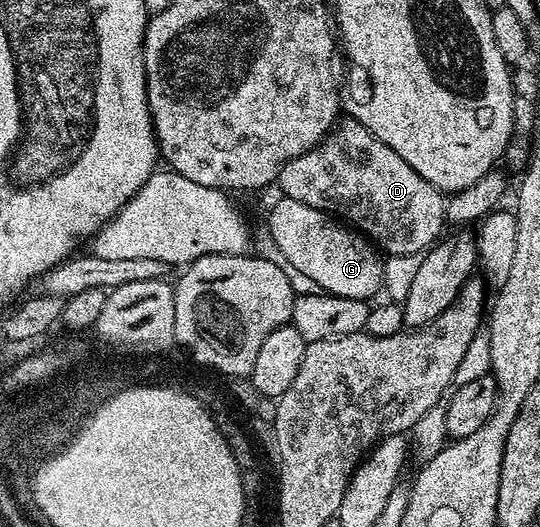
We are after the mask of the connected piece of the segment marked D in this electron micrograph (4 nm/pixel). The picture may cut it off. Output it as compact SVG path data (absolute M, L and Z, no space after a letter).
M352 117L342 118L318 147L312 147L309 151L305 151L299 157L291 160L277 175L276 186L281 187L280 194L284 198L294 199L303 205L311 205L311 209L319 209L346 224L352 225L360 234L372 240L382 252L389 255L421 255L430 250L442 238L443 232L441 230L447 227L446 196L437 188L432 187L426 179L419 177L419 173L415 173L415 169L411 169L411 165L407 165L407 161L403 161L403 157L399 157L399 153L395 153L395 149L391 149L391 145L383 145L383 141L379 141L379 137L375 137L359 120Z

